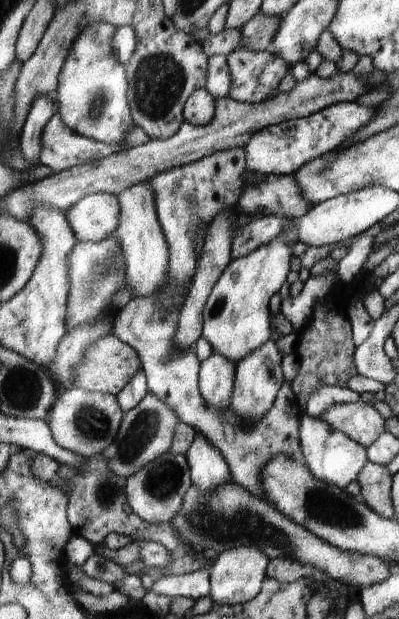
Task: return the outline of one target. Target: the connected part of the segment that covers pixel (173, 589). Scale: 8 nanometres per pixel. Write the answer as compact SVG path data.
M206 570L184 575L162 576L156 581L154 591L158 595L184 597L194 602L211 594L211 575Z

